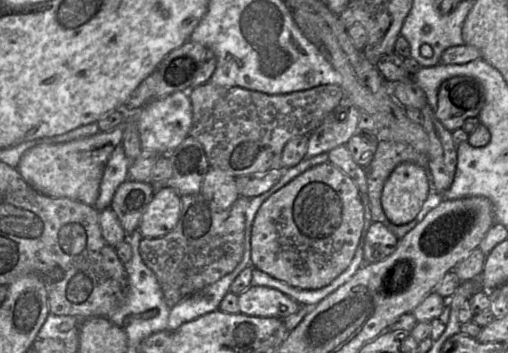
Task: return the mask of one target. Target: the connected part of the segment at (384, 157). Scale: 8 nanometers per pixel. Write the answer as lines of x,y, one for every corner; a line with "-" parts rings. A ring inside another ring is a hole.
379,141
372,161
364,168
372,221
383,224
398,240
402,239
418,223
414,219
408,224
396,226
390,223
381,206
383,186
396,166
411,163
428,173
428,156
411,146
389,141

